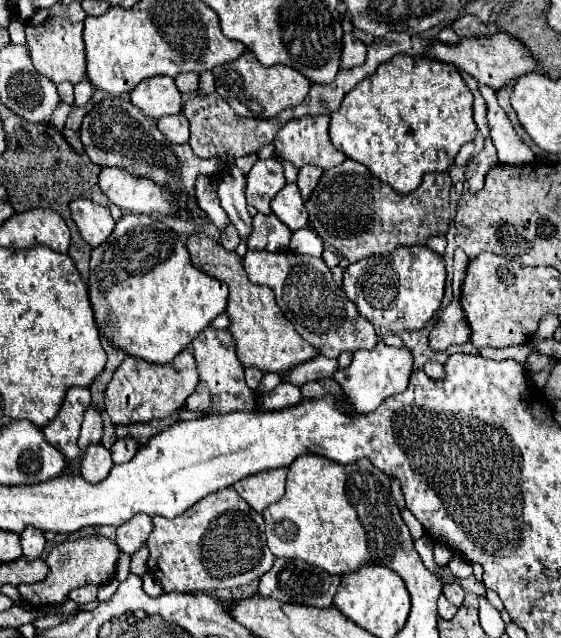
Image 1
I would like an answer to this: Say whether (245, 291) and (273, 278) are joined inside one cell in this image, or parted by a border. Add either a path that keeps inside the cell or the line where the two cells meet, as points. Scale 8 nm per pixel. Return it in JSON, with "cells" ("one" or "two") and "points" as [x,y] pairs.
{"cells":"two","points":[[243,259],[243,267],[250,282],[268,286],[268,288],[274,291],[276,302],[282,309],[285,317],[294,325],[297,333],[314,347]]}

